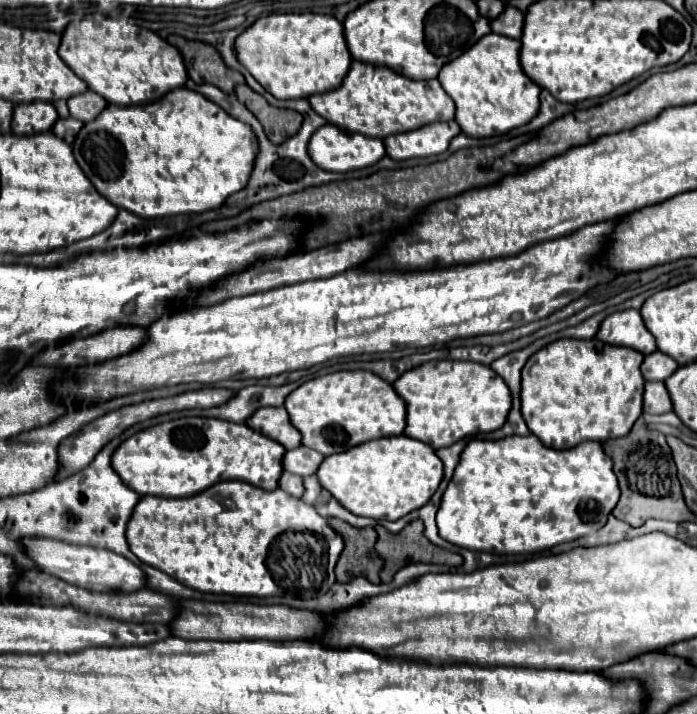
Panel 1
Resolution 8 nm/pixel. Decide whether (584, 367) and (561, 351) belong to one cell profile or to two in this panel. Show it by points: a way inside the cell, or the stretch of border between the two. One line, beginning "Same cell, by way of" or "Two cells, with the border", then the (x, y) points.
Same cell, by way of (570, 371), (561, 360)

